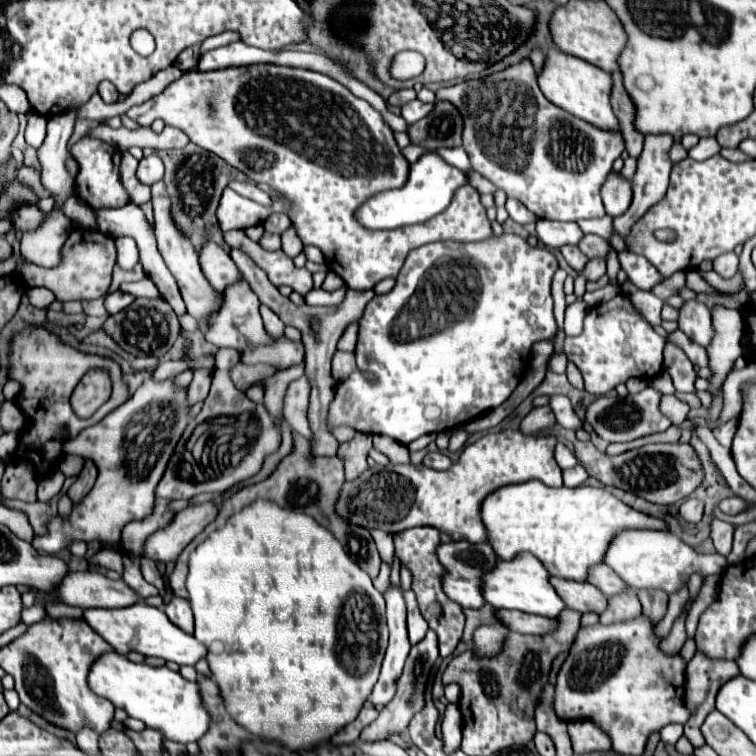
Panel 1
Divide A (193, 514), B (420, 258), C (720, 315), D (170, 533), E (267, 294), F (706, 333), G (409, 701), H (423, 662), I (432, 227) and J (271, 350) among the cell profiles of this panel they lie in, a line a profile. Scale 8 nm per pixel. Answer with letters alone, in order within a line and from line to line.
A D
B
C
E
F
G H
I
J

